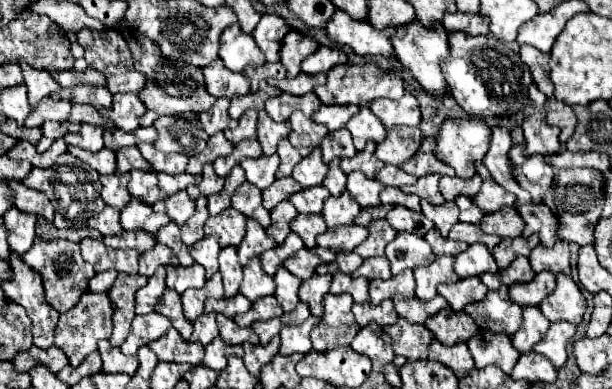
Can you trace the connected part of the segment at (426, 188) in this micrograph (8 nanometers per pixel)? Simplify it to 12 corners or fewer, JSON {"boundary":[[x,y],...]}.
{"boundary":[[439,174],[421,176],[407,194],[417,194],[431,204],[441,204]]}

